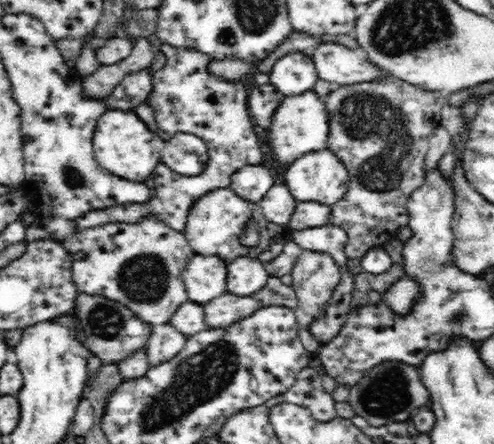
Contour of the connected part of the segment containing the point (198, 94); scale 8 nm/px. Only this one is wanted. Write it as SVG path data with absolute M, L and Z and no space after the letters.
M162 45L160 49L167 59L165 65L154 73L153 89L146 100L146 103L150 104L153 109L157 123L156 133L162 140L169 140L177 132L186 132L186 134L201 138L206 143L209 153L208 164L205 166L204 172L200 174L184 175L170 170L170 167L160 162L158 166L154 167L154 172L151 174L154 182L153 195L145 205L115 206L115 208L86 213L84 216L74 218L74 224L79 229L94 228L115 222L136 224L144 217L156 216L156 220L164 222L164 225L170 229L183 233L188 222L188 213L194 208L196 202L219 188L230 187L232 174L242 166L262 164L264 153L260 152L260 139L256 137L255 131L256 124L248 112L246 104L248 92L244 85L241 82L230 83L209 76L206 68L210 60L204 53L174 48L170 45Z

